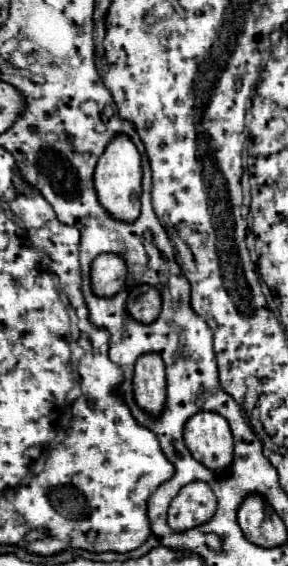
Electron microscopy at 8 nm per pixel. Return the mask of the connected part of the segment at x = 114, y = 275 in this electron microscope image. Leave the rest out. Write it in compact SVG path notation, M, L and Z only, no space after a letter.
M101 254L93 260L91 266L91 278L93 278L93 290L97 294L111 298L125 286L127 278L127 264L119 254Z

